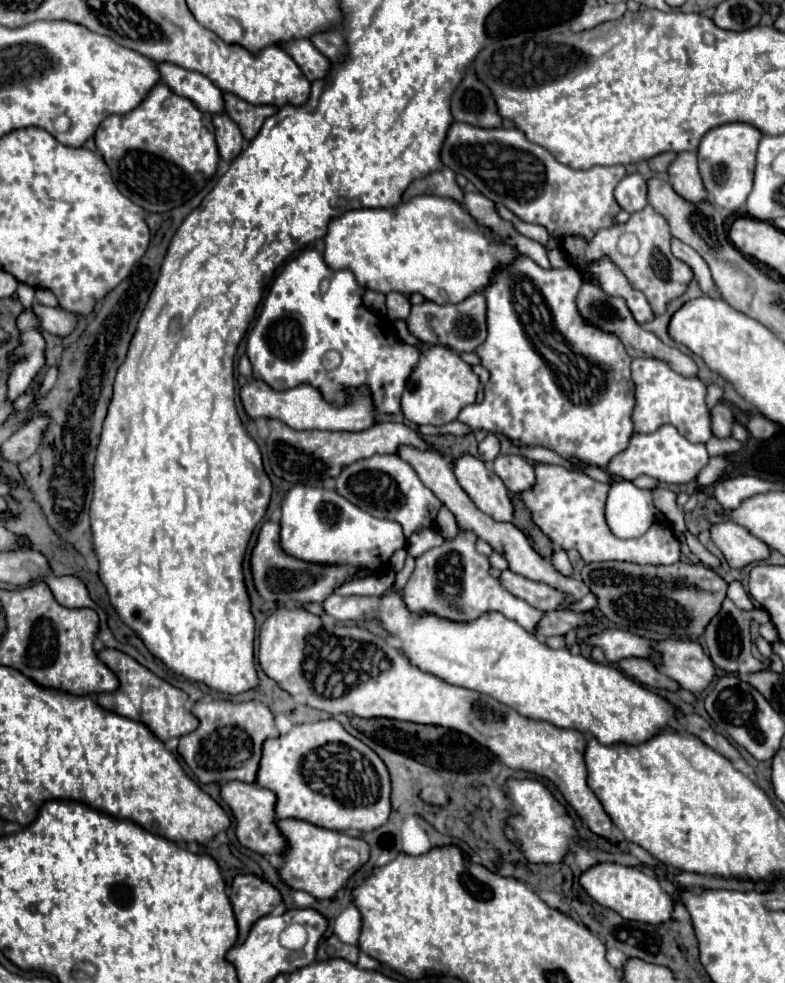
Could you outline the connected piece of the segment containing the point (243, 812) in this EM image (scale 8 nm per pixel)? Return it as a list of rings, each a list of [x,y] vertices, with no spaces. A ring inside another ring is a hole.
[[[228,781],[220,787],[222,799],[230,805],[234,817],[236,817],[236,837],[240,843],[256,853],[286,853],[288,841],[282,835],[282,831],[276,825],[276,793],[264,787],[258,787],[256,783],[248,785],[242,781]]]

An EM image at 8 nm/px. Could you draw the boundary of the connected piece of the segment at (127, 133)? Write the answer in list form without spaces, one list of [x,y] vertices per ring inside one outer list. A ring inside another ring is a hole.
[[[164,83],[154,85],[148,97],[130,113],[106,117],[96,131],[96,147],[112,171],[112,179],[120,193],[148,213],[164,213],[190,201],[214,177],[220,161],[212,117],[204,115],[200,109],[196,109],[196,105],[192,105],[192,101],[176,95]]]

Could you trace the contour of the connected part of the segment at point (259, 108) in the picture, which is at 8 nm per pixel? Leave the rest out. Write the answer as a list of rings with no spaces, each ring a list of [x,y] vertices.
[[[224,93],[224,101],[226,113],[240,125],[246,141],[252,141],[260,131],[262,123],[278,111],[274,105],[252,105],[232,93]]]

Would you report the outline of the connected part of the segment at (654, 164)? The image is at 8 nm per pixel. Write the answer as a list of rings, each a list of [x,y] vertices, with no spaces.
[[[660,153],[660,155],[652,157],[652,159],[648,161],[648,165],[650,165],[650,169],[652,169],[654,173],[666,173],[666,171],[668,171],[668,165],[670,165],[674,159],[676,159],[674,153]]]

